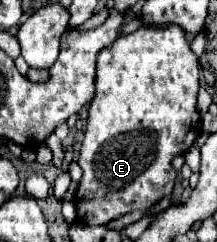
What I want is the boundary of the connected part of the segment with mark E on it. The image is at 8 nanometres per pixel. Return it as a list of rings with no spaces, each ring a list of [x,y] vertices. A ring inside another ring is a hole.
[[[167,24],[167,26],[141,26],[139,30],[131,34],[121,34],[115,44],[103,48],[97,56],[97,78],[95,78],[95,98],[89,104],[89,116],[87,116],[87,128],[85,128],[85,138],[81,144],[81,156],[79,156],[79,166],[83,168],[83,178],[79,182],[77,194],[75,194],[75,206],[77,206],[77,216],[85,224],[105,224],[109,220],[121,218],[123,214],[129,212],[145,212],[153,208],[161,198],[169,196],[173,192],[175,176],[177,172],[171,166],[171,160],[175,156],[187,154],[189,148],[197,142],[199,132],[201,132],[201,116],[197,112],[197,90],[199,90],[199,58],[191,50],[189,42],[185,40],[185,32],[177,24]]]

